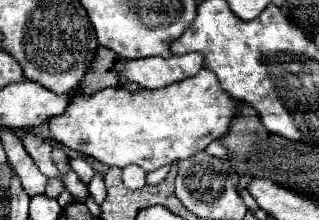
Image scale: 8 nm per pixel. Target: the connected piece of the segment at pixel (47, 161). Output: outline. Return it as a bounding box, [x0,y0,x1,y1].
[22,133,56,177]

